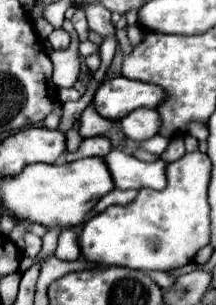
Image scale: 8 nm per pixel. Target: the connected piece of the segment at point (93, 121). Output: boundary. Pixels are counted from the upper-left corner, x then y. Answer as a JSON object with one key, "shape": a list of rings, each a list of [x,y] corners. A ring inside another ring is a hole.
{"shape":[[[92,103],[84,109],[84,113],[82,113],[82,117],[80,117],[80,123],[82,123],[82,127],[80,127],[80,135],[82,135],[82,137],[102,135],[102,133],[106,133],[106,131],[115,124],[114,121],[98,115]]]}

